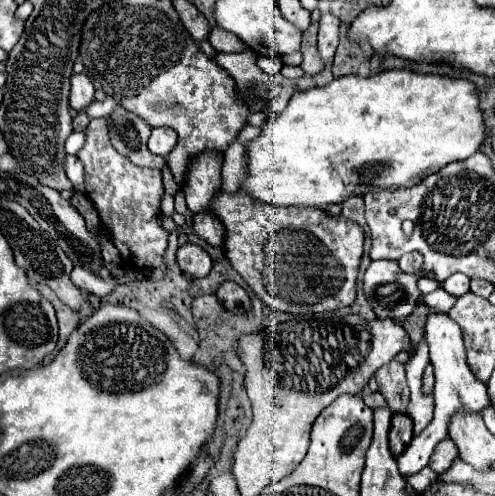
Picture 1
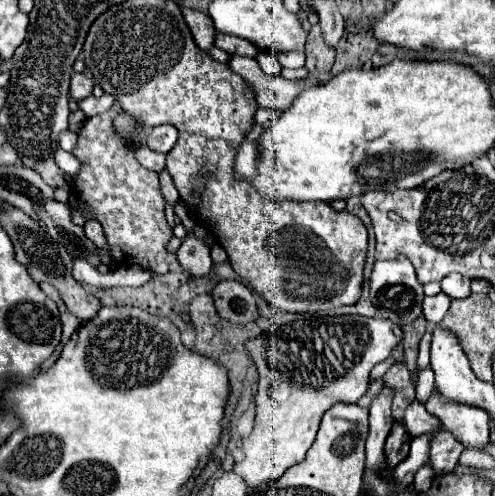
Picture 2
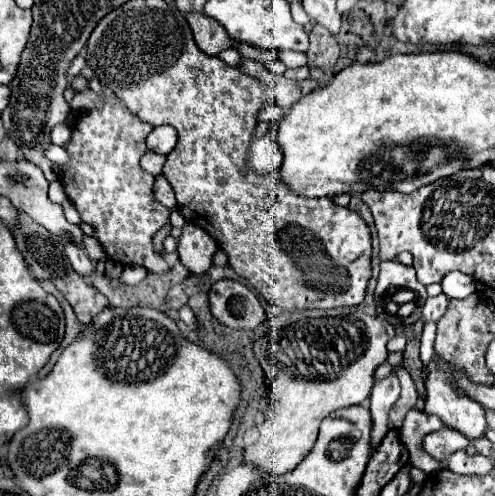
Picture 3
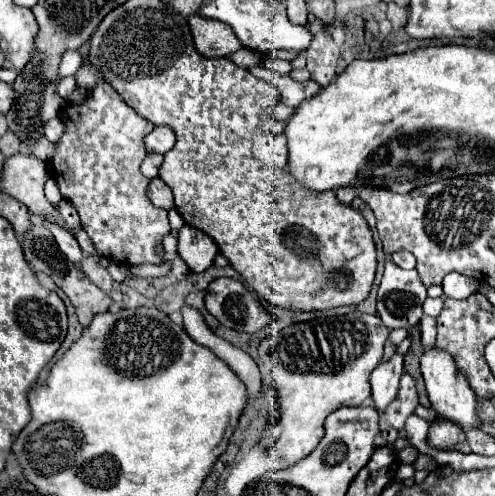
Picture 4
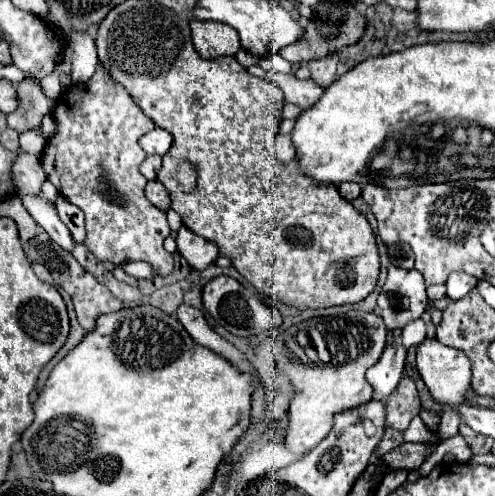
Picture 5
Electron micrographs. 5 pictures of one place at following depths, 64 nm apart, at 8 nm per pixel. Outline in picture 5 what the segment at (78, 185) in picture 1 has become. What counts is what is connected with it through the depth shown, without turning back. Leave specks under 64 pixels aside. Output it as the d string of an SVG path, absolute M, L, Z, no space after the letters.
M30 130L19 134L19 143L22 148L26 148L28 152L32 152L36 156L40 156L46 148L46 138L40 134L32 134Z

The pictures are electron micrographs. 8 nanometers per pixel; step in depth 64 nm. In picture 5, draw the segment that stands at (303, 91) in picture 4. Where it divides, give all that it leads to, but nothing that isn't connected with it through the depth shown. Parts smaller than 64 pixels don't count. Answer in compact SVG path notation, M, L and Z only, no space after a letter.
M254 64L254 66L248 66L248 72L254 74L254 76L262 76L262 78L268 78L272 80L274 84L278 84L286 96L286 102L292 102L300 108L310 108L316 100L320 100L324 88L320 88L314 80L298 80L294 74L278 74L278 72L264 72L262 66Z

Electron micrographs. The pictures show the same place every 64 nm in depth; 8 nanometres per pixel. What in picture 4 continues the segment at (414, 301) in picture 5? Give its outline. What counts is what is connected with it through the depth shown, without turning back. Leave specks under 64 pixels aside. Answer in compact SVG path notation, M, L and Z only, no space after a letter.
M392 260L386 262L384 278L378 290L378 316L384 326L410 328L422 318L422 304L426 300L426 286L416 270L402 270Z

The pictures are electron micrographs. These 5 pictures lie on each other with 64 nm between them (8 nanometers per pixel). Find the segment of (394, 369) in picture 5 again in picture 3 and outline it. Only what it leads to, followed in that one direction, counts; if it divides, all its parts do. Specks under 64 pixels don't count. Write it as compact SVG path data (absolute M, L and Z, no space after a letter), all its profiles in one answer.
M390 372L390 376L376 380L372 394L370 394L370 412L374 418L374 428L372 428L372 448L380 444L380 440L388 432L388 408L398 400L400 396L400 382L396 372Z

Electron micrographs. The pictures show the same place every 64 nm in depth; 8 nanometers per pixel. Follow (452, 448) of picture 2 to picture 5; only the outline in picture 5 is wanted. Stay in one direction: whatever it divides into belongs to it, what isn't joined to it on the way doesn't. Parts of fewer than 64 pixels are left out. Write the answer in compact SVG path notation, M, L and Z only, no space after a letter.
M444 408L442 412L442 420L440 420L440 436L442 438L450 438L458 434L458 424L460 424L460 416L456 414L454 408Z

